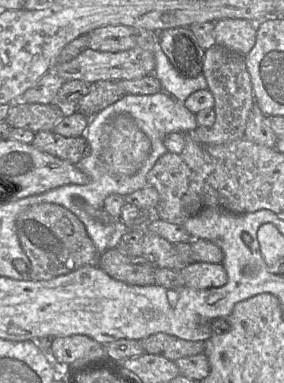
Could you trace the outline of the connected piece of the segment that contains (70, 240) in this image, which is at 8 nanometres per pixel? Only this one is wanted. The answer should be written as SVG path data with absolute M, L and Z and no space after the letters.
M41 203L29 207L16 219L16 233L22 250L31 262L30 280L50 280L85 265L97 265L98 253L84 224L67 208Z

